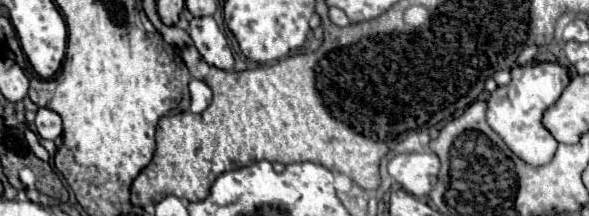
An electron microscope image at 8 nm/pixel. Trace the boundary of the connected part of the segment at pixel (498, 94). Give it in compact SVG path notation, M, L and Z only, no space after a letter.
M531 63L511 69L511 81L499 85L487 99L487 123L497 131L509 149L531 165L545 165L557 151L555 137L543 127L541 117L547 107L559 101L559 95L569 83L567 69L559 63Z

